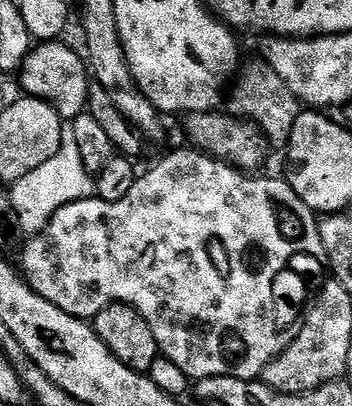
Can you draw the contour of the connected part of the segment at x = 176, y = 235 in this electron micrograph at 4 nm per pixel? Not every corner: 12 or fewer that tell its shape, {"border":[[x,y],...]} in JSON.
{"border":[[195,148],[58,208],[22,274],[75,318],[117,304],[191,380],[283,351],[226,318],[208,246],[253,175]]}

